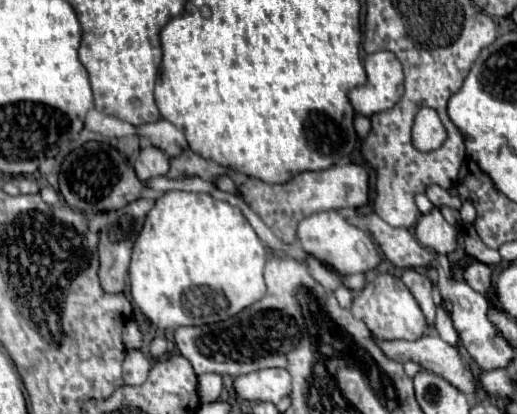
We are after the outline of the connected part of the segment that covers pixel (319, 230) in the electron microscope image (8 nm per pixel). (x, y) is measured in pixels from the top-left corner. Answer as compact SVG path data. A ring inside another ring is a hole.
M322 211L306 217L298 225L298 239L302 243L302 249L310 255L314 255L318 261L326 263L340 275L352 275L352 273L368 273L380 265L380 255L376 251L376 243L372 235L358 229L356 225L350 225L344 215L338 211ZM368 237L370 237L370 251L368 251Z

